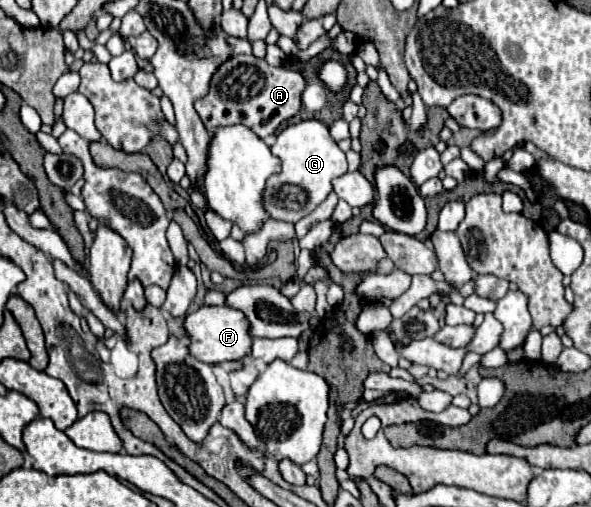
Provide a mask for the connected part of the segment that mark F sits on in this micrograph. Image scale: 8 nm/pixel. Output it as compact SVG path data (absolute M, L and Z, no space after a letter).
M203 305L197 311L187 313L185 317L185 329L189 333L191 345L189 351L195 359L203 363L221 363L221 361L239 361L251 353L251 335L249 335L249 321L247 317L227 305L221 307L209 307Z

